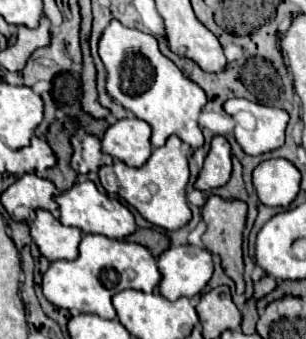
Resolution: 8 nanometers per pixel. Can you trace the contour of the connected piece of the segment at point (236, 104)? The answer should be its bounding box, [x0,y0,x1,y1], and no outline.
[223,99,287,155]

